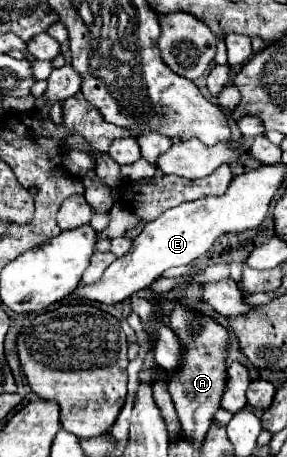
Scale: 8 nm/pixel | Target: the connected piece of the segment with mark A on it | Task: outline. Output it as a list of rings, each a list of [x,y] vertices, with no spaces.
[[[175,305],[173,313],[169,315],[169,325],[185,345],[185,361],[181,371],[171,373],[173,379],[169,383],[169,393],[173,397],[185,437],[193,437],[193,441],[205,441],[205,433],[209,431],[211,417],[219,409],[219,401],[225,389],[229,333],[213,319],[189,311],[181,305]]]

